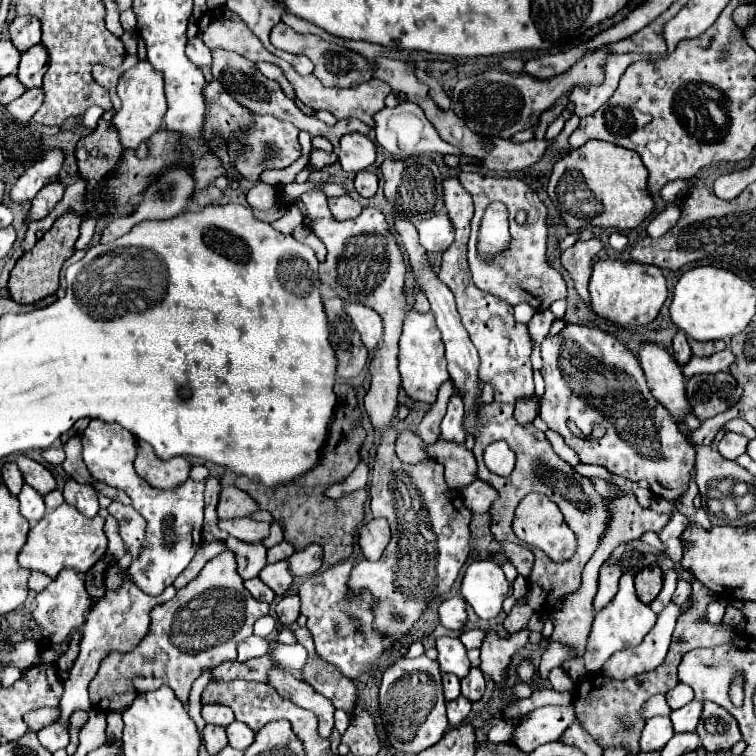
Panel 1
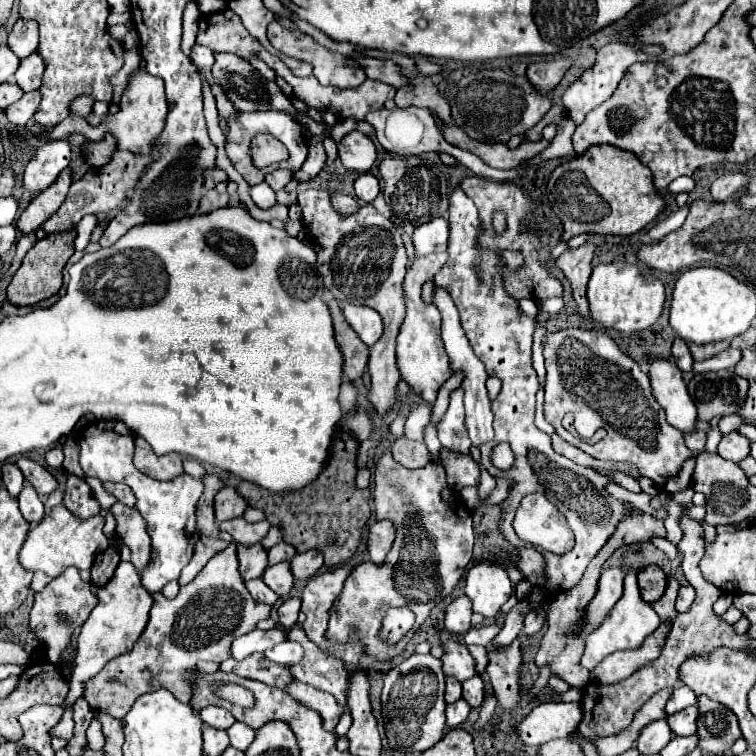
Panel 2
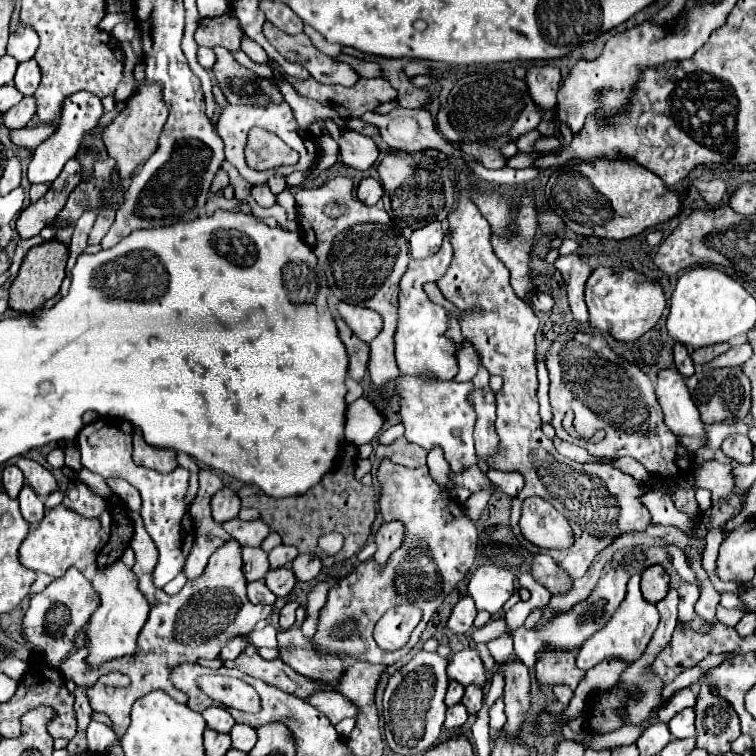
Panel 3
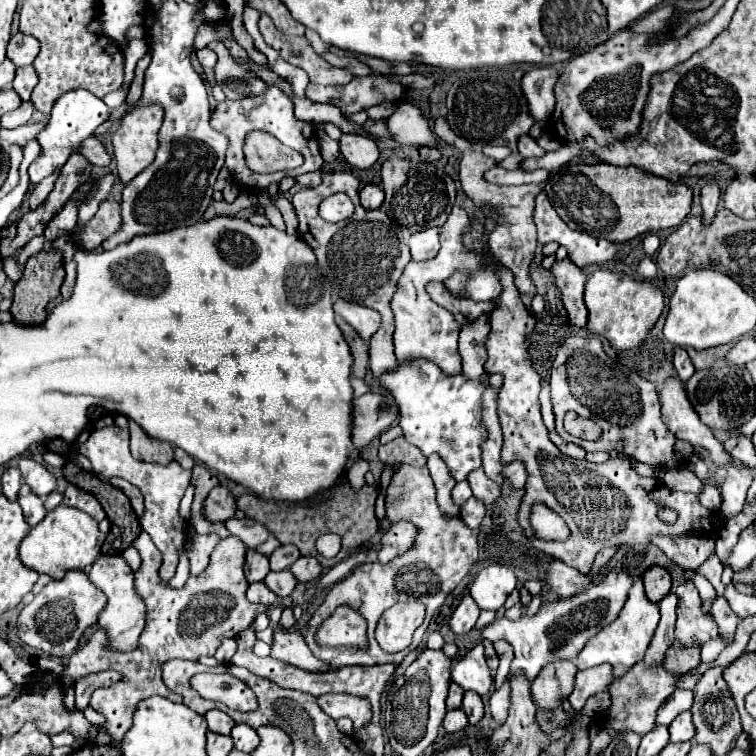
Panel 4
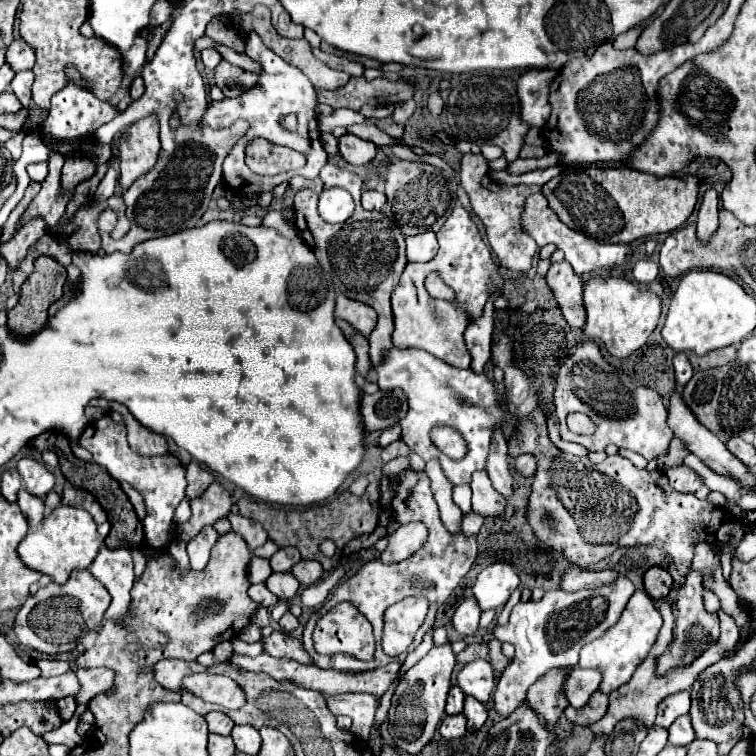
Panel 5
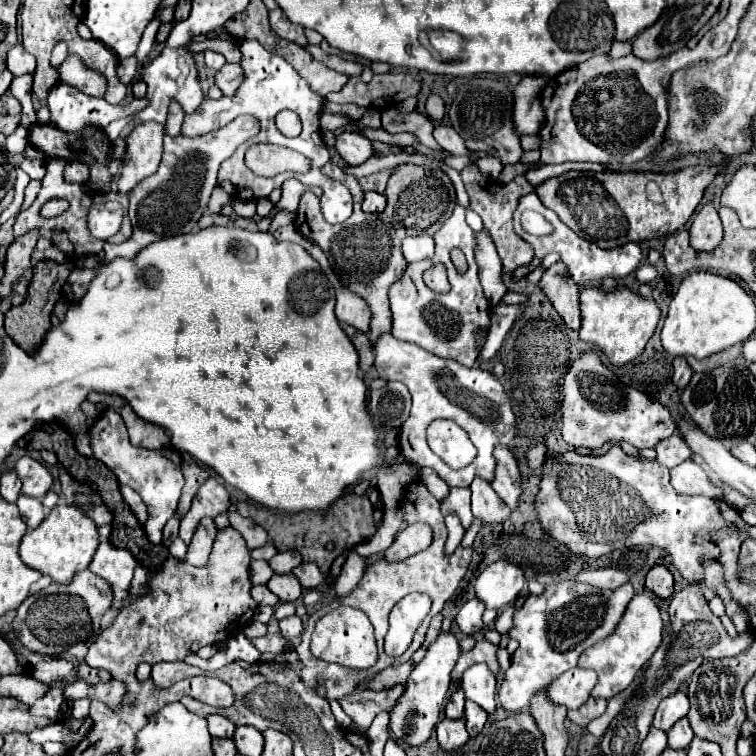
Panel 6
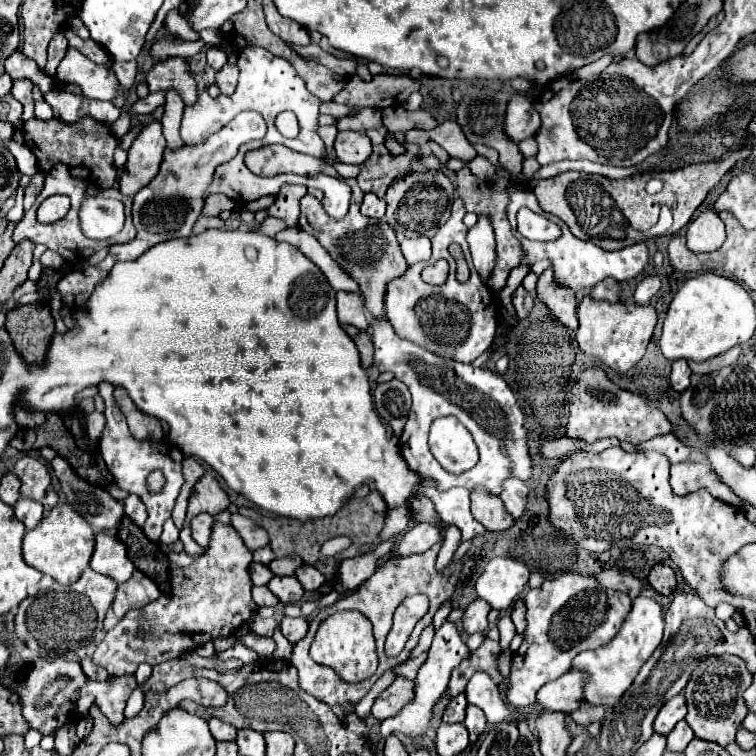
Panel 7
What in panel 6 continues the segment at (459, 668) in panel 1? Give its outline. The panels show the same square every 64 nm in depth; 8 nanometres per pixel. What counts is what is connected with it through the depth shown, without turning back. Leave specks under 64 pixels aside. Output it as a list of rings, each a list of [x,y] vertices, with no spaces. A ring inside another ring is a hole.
[[[474,664],[472,668],[468,668],[468,672],[464,672],[462,690],[466,692],[466,698],[476,702],[482,710],[486,710],[488,714],[496,714],[496,678],[486,664]]]

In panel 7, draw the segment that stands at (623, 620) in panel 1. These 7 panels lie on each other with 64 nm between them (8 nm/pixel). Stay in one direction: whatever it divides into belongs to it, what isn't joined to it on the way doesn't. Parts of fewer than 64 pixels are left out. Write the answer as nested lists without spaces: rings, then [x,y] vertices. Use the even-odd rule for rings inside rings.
[[[638,596],[632,602],[632,610],[628,618],[624,620],[618,636],[610,644],[604,644],[602,648],[596,648],[596,650],[580,652],[572,660],[574,670],[588,672],[588,680],[584,684],[584,700],[594,706],[612,708],[622,698],[622,694],[628,690],[628,686],[632,684],[640,668],[646,664],[646,660],[660,646],[662,634],[664,634],[664,612],[660,604],[654,598]]]

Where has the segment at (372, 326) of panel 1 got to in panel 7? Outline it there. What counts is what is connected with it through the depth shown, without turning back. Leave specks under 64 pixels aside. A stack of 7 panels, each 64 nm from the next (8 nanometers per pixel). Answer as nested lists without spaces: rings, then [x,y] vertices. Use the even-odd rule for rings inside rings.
[[[338,292],[338,320],[360,330],[368,328],[368,314],[358,292]]]

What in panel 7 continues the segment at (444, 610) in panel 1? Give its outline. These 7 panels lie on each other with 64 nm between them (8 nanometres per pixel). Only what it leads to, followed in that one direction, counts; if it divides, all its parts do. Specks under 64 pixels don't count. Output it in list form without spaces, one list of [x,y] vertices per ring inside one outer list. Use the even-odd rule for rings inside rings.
[[[476,598],[472,604],[468,604],[466,612],[464,612],[464,630],[468,634],[474,634],[474,632],[484,632],[488,628],[488,612],[490,612],[490,604],[486,600],[480,600]]]

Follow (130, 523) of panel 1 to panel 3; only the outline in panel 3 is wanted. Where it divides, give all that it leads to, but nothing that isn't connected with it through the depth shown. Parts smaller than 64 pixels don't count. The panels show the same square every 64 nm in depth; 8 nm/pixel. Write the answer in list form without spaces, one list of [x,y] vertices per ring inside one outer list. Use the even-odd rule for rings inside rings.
[[[128,512],[134,520],[134,536],[130,540],[130,548],[136,554],[136,566],[132,568],[138,578],[140,592],[150,602],[150,616],[144,624],[140,636],[138,636],[138,650],[132,656],[122,656],[110,662],[100,664],[100,668],[88,668],[84,664],[88,652],[84,648],[76,650],[62,662],[62,674],[64,678],[74,680],[76,684],[88,684],[88,700],[90,706],[96,712],[104,712],[112,720],[112,730],[116,736],[124,736],[128,722],[130,722],[130,710],[132,704],[146,696],[152,690],[162,690],[168,696],[172,696],[178,703],[186,704],[188,696],[182,694],[172,686],[170,670],[172,662],[188,662],[188,660],[200,660],[200,658],[218,658],[220,648],[224,642],[228,642],[234,636],[246,636],[252,632],[254,624],[262,618],[268,618],[272,612],[272,606],[264,604],[252,604],[246,596],[246,578],[242,574],[242,546],[238,540],[228,540],[224,546],[220,546],[212,556],[204,570],[204,574],[196,580],[188,580],[186,586],[174,594],[168,596],[162,588],[156,588],[152,584],[152,568],[156,566],[158,552],[156,546],[150,544],[150,536],[144,530],[144,524],[140,520],[138,512]],[[108,672],[122,672],[130,678],[130,684],[126,688],[94,688],[98,682],[98,676]]]

